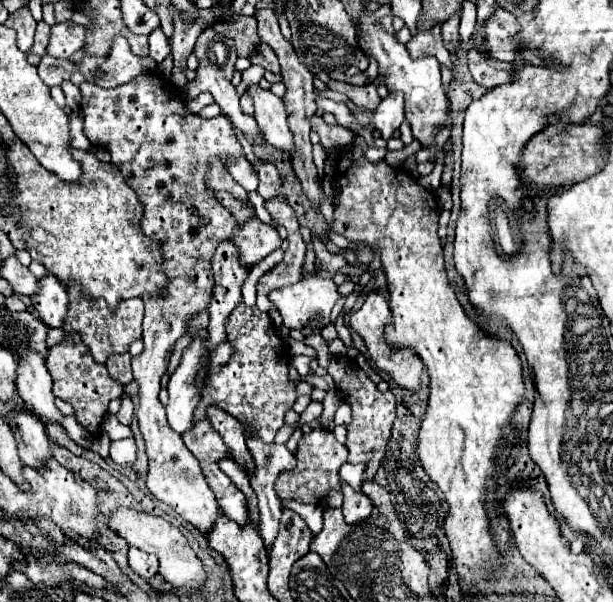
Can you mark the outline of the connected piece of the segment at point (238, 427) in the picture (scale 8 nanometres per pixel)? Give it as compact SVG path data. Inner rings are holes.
M208 405L206 409L206 419L210 421L210 425L220 433L220 437L224 439L228 451L230 451L230 459L236 461L242 471L252 477L254 475L254 459L246 447L246 439L244 439L244 427L238 419L234 419L232 415L228 415L226 411L222 411L216 405Z

